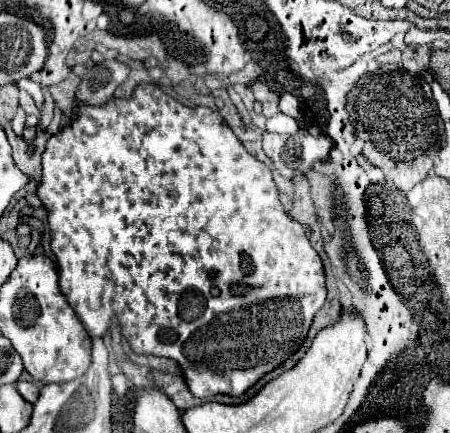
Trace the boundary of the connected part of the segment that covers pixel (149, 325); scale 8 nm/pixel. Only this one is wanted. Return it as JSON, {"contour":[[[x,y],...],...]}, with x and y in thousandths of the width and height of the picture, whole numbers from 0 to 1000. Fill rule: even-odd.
{"contour":[[[311,194],[289,226],[249,226],[231,245],[191,245],[164,236],[164,259],[169,273],[156,282],[156,291],[111,314],[102,333],[93,356],[98,411],[84,434],[84,453],[107,485],[116,582],[129,596],[138,679],[160,702],[169,730],[204,781],[231,776],[244,758],[249,725],[258,725],[271,753],[271,776],[284,785],[302,818],[360,818],[391,831],[409,859],[418,901],[431,915],[538,915],[591,859],[604,859],[649,813],[658,813],[684,771],[698,725],[724,693],[716,600],[689,568],[671,517],[636,494],[618,457],[618,434],[604,416],[600,388],[547,351],[538,328],[480,254],[458,245],[409,245],[360,212],[347,194]]]}

